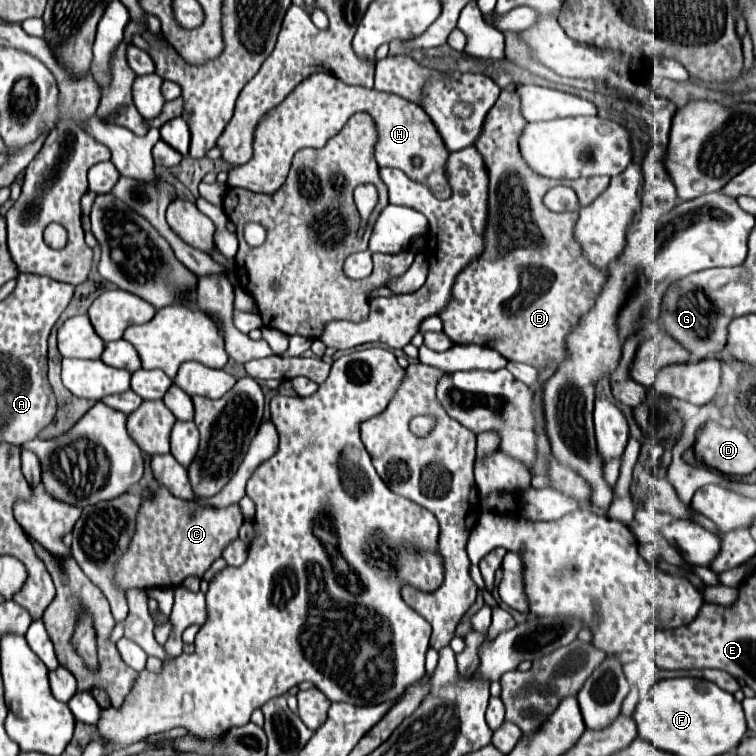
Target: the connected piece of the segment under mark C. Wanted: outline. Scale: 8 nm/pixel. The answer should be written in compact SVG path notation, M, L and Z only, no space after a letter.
M161 483L151 487L151 495L143 497L137 513L137 527L129 541L129 549L119 557L115 567L115 585L121 591L145 587L177 587L185 577L203 573L221 557L225 545L237 539L243 523L241 507L203 507L193 501L173 497Z

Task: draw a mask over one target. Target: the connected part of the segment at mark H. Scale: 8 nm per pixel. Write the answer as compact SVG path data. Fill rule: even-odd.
M317 73L309 77L309 81L297 85L297 89L285 99L285 103L281 103L265 117L265 121L261 121L255 133L253 159L245 165L231 169L227 185L245 187L249 191L259 193L275 193L285 183L293 155L299 149L321 149L329 141L329 113L357 111L365 111L377 121L379 141L375 145L375 159L381 167L397 167L405 171L411 179L427 183L439 199L451 197L451 185L445 175L449 151L445 149L445 143L437 133L437 127L433 125L433 121L429 121L429 115L417 103L411 103L399 95L345 85L343 81L337 81L337 77L331 77L327 73ZM415 157L421 159L421 165L413 163Z

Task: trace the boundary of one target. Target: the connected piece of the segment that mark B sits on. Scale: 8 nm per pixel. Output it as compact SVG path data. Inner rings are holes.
M511 85L501 89L497 103L485 119L483 133L475 143L489 173L489 225L485 233L485 251L477 261L473 261L473 265L459 273L451 303L439 317L443 319L443 331L455 345L487 345L499 351L507 361L521 361L533 367L557 371L559 365L569 359L565 337L577 327L577 323L581 323L581 317L593 309L593 301L607 281L607 269L595 269L577 243L573 229L579 215L553 213L543 205L543 197L551 187L567 185L577 193L579 203L585 207L591 205L591 201L601 195L605 187L609 187L609 177L555 181L537 175L529 165L525 165L519 151L519 137L525 125L527 121L521 117L521 99L517 97L517 87Z

